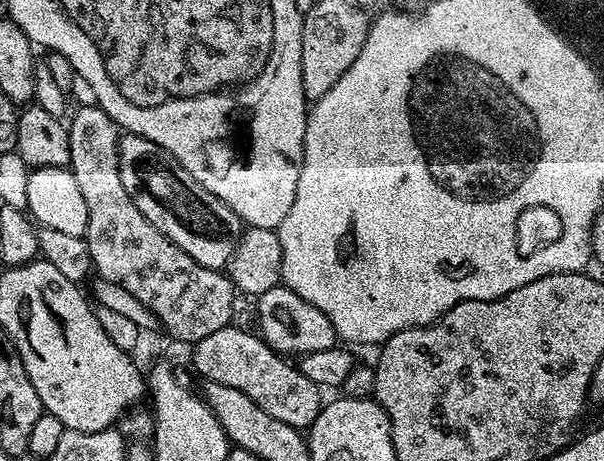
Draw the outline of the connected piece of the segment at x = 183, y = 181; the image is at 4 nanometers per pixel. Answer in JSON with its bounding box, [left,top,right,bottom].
[118,134,244,271]

